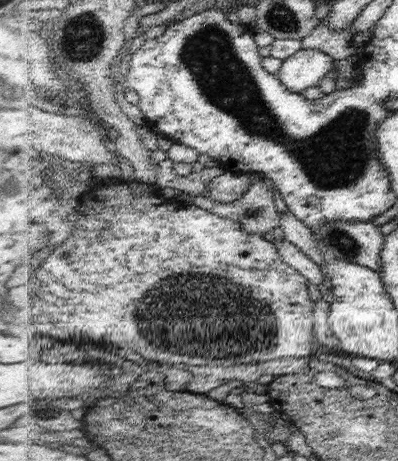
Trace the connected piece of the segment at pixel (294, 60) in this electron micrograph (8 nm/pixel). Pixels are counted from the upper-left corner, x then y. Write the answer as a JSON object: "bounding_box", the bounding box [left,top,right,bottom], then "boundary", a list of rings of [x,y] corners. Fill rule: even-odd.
{"bounding_box":[278,48,337,93],"boundary":[[[303,48],[285,60],[278,74],[286,87],[301,93],[316,84],[320,85],[326,74],[330,74],[336,66],[337,60],[329,52]]]}

